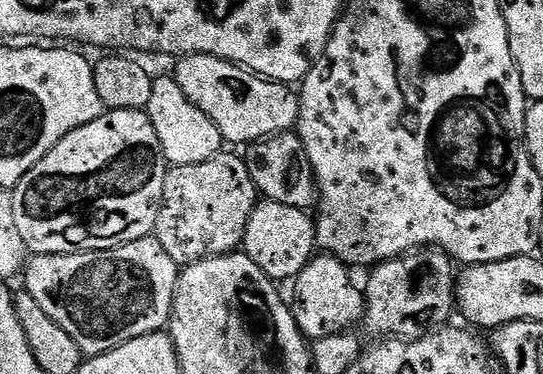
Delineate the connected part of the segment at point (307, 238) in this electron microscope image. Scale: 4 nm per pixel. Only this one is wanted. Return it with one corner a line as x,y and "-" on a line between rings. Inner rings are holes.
257,201
246,224
242,250
250,260
254,260
254,264
258,264
258,268
262,268
262,272
266,272
268,278
280,284
284,284
287,278
288,281
295,280
303,274
318,250
313,215
308,210
287,204

